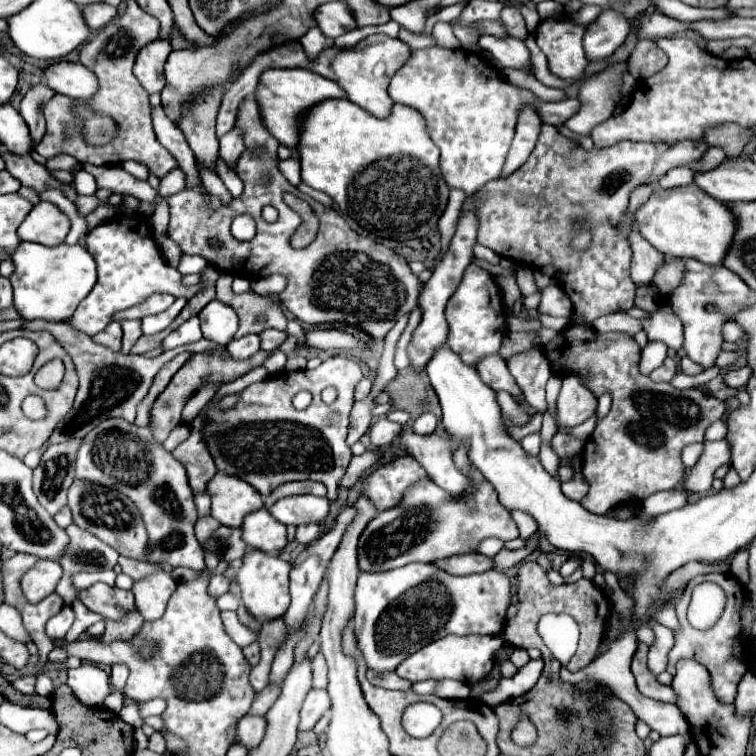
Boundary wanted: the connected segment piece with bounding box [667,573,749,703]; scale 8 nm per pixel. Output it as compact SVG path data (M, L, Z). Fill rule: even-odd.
M711 573L711 581L717 583L727 593L727 609L725 609L725 613L721 615L719 623L713 629L709 629L709 631L697 631L687 621L687 605L689 605L691 591L683 593L683 597L681 597L681 601L677 605L677 619L681 623L681 631L675 635L675 647L669 653L667 671L671 675L675 675L675 665L677 665L679 659L695 659L695 661L699 661L709 671L711 681L713 681L713 693L715 693L715 697L719 701L723 701L723 703L733 703L735 695L737 695L737 685L739 685L741 677L747 673L747 669L749 669L749 665L747 665L747 661L749 661L749 645L743 645L737 639L737 635L741 631L739 611L741 611L745 593L739 587L737 579L731 577L729 573Z

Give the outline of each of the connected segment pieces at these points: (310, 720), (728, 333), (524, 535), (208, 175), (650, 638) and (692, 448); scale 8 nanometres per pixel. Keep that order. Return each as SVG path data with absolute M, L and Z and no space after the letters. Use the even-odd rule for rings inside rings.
M313 689L307 693L303 707L301 707L301 721L299 721L299 731L309 731L313 725L321 719L321 715L331 707L329 695L325 689Z
M729 321L729 323L723 327L723 337L725 337L725 341L739 341L743 335L745 335L745 333L743 333L743 327L737 325L737 323L733 323L733 321Z
M517 509L511 511L517 527L519 527L519 533L521 533L521 539L529 539L535 531L537 531L537 525L535 525L535 519L533 517L527 517L527 513L519 513Z
M197 163L197 171L199 171L199 177L201 177L203 185L209 189L209 193L213 193L215 197L219 197L225 203L231 201L231 193L227 191L227 187L221 183L219 175L213 169L205 169L201 163Z
M643 623L640 625L636 631L636 637L638 641L645 643L650 647L654 643L654 633L649 625L649 623Z
M703 443L687 445L687 447L683 449L683 463L685 463L685 467L689 467L689 469L691 469L691 467L699 461L701 453L703 453Z

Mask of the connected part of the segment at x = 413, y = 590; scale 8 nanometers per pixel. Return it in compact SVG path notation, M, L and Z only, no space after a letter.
M411 563L399 569L383 571L383 573L361 573L355 591L355 637L357 647L365 657L367 669L371 669L377 677L391 673L397 669L405 657L413 655L421 647L443 639L445 635L499 635L509 607L509 579L499 571L485 571L479 575L457 577L439 569L435 563Z

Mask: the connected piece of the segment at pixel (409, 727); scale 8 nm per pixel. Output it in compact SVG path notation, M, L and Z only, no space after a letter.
M413 703L403 713L403 727L413 737L429 737L441 723L441 711L431 703Z

